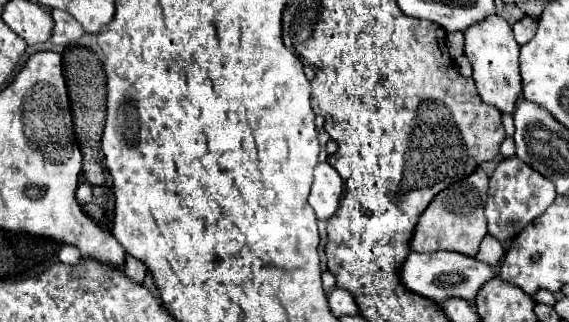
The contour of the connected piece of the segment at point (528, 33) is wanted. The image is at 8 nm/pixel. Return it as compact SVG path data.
M525 16L525 18L521 18L521 20L513 26L517 44L519 44L519 46L527 44L527 42L535 36L535 30L537 30L537 18L535 18L535 16Z

